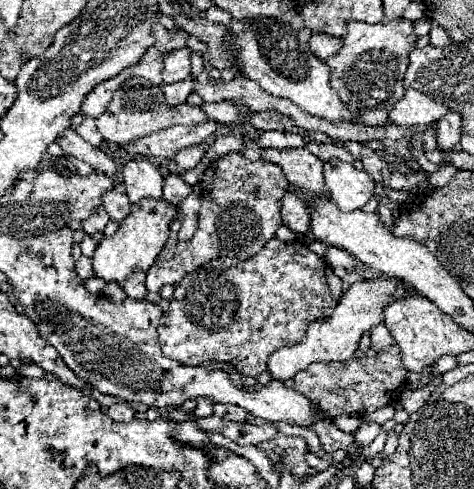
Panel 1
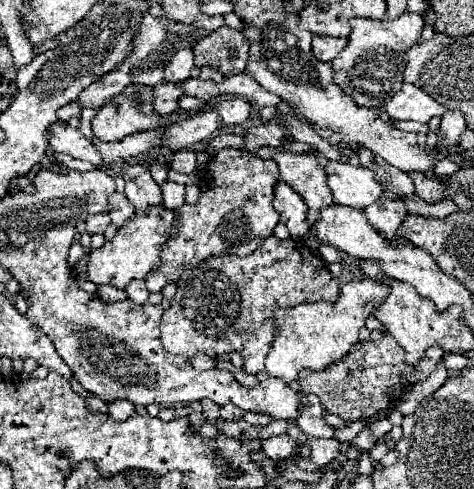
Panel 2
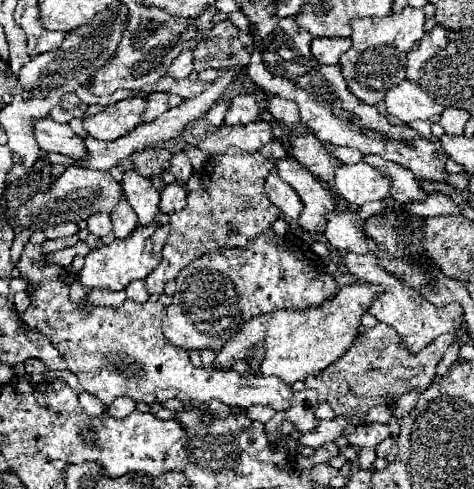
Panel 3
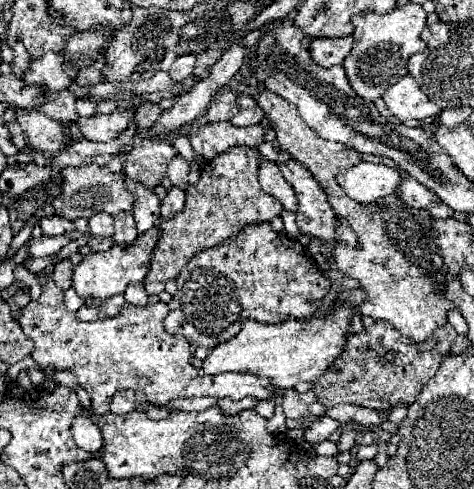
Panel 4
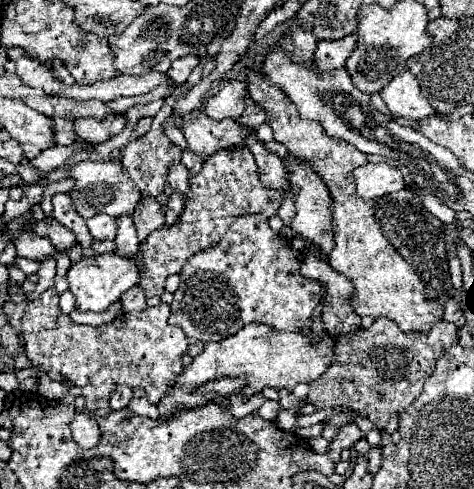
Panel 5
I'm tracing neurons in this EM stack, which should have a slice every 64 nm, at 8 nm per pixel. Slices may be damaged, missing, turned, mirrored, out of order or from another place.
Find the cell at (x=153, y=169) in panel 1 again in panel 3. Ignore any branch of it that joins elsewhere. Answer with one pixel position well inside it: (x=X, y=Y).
(x=139, y=191)

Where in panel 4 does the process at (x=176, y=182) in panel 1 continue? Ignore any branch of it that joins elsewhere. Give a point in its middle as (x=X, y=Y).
(x=175, y=199)

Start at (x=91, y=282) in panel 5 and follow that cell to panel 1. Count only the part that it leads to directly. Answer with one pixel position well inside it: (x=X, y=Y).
(x=138, y=243)

